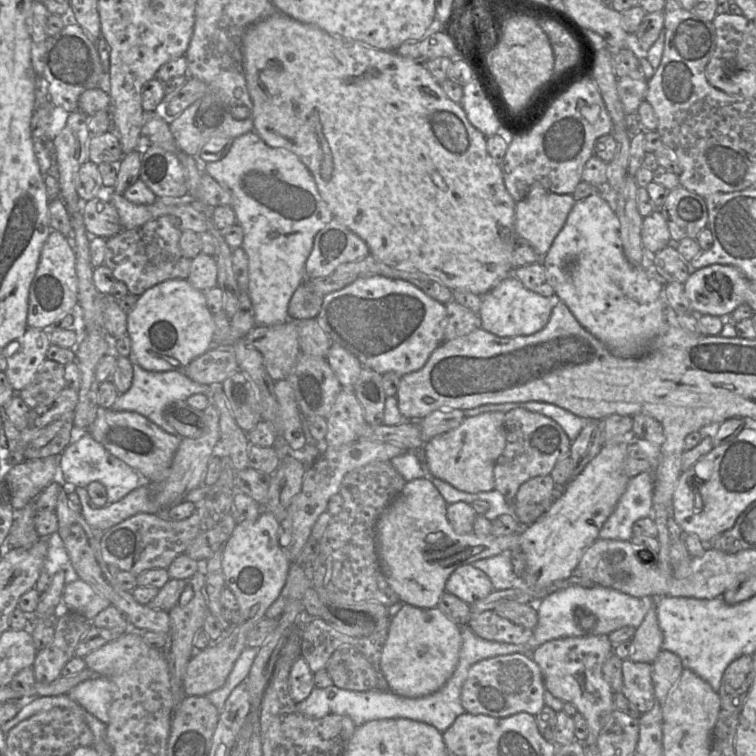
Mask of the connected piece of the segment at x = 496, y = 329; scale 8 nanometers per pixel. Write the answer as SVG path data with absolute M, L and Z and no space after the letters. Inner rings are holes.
M513 274L500 281L482 296L481 327L499 337L528 336L542 330L548 323L556 297L543 297L529 289Z

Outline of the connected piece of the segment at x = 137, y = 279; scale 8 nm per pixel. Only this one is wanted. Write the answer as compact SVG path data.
M171 215L152 219L135 229L122 230L107 239L104 265L110 268L116 280L127 285L130 294L137 296L165 280L187 279L192 259L181 251L181 234L178 220Z

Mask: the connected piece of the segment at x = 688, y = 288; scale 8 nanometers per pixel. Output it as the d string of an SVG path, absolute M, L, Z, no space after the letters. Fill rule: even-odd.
M713 264L698 270L692 270L684 283L684 291L691 304L693 314L729 316L738 306L746 303L750 295L750 282L736 267Z

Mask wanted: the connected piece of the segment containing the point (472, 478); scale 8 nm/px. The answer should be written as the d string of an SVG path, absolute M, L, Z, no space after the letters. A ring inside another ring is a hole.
M500 411L467 417L456 429L425 443L422 448L431 475L464 492L492 491L495 487L494 466L506 445L504 419L505 413Z

